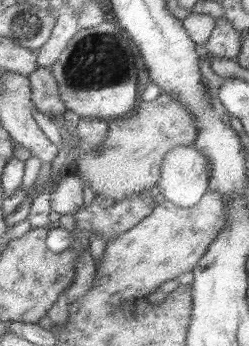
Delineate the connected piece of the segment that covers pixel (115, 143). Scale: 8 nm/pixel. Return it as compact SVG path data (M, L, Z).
M162 92L154 100L142 102L131 115L110 119L105 145L97 153L77 158L76 172L96 195L121 201L158 186L166 155L173 148L195 144L197 137L195 116L173 94Z

